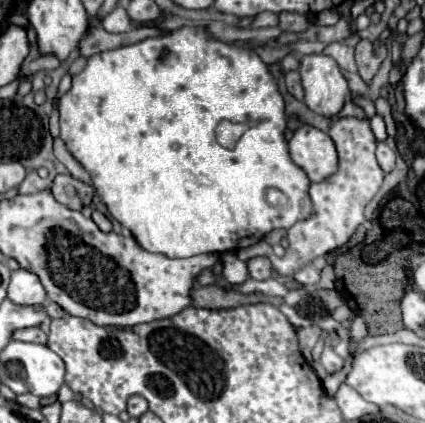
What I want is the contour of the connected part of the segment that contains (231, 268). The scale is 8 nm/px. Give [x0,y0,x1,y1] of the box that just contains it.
[221,251,249,285]

